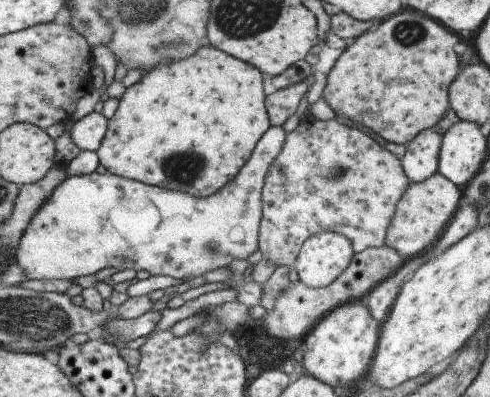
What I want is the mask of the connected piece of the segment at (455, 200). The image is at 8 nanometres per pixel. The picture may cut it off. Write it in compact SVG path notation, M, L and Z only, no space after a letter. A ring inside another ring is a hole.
M439 171L421 183L409 183L403 197L399 197L399 201L395 205L395 215L391 217L385 245L395 249L397 253L405 255L407 259L417 255L421 249L431 247L437 241L437 237L441 235L441 229L447 225L447 221L457 213L459 201L461 201L461 191L463 189L453 185Z

